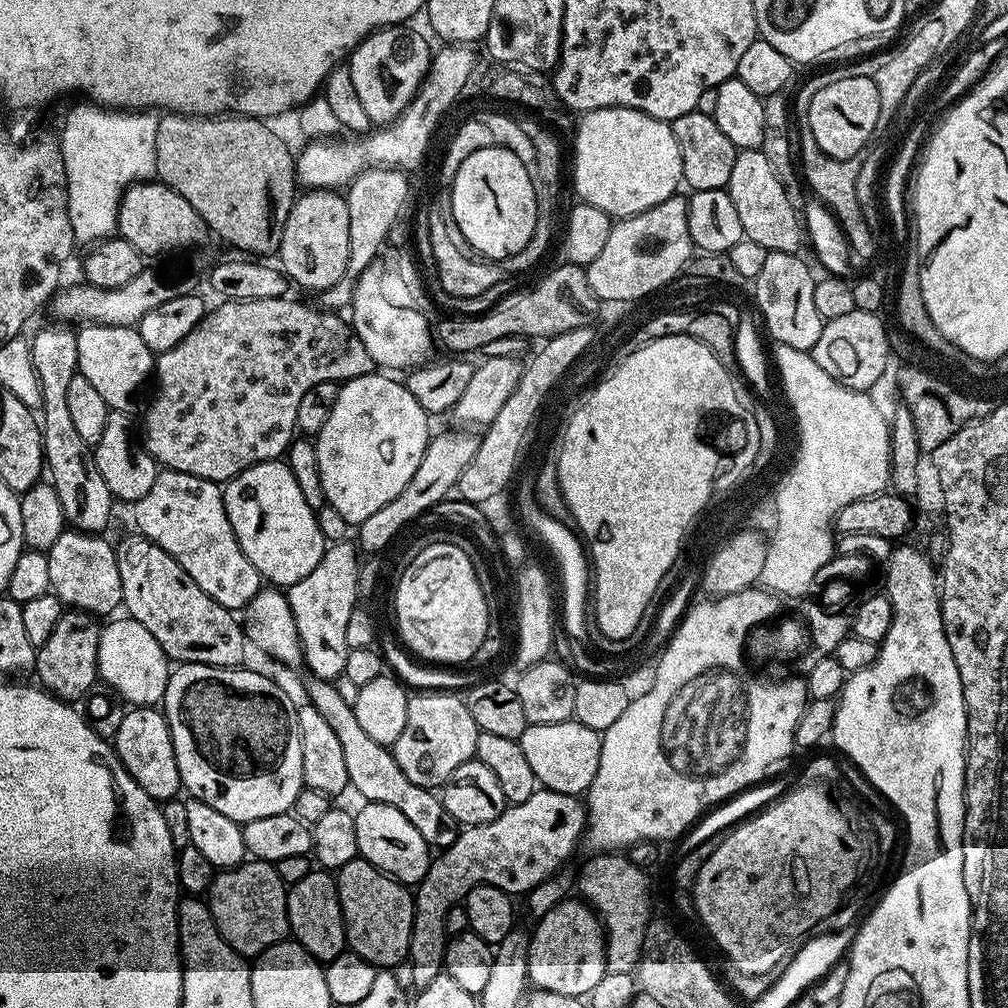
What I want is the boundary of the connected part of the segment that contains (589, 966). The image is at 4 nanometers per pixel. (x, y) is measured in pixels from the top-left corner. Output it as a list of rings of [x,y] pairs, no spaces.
[[[566,898],[554,910],[535,921],[536,929],[531,929],[528,941],[528,978],[533,989],[554,990],[554,994],[570,994],[583,997],[602,982],[606,971],[604,963],[604,929],[600,917],[583,899]]]

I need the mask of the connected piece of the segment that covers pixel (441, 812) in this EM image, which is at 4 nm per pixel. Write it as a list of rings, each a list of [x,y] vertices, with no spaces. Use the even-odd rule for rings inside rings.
[[[317,678],[309,681],[307,703],[313,704],[318,714],[322,714],[322,718],[326,718],[327,724],[334,729],[338,743],[342,746],[342,758],[346,762],[351,791],[364,796],[360,798],[367,803],[394,806],[394,810],[406,814],[406,818],[410,818],[410,823],[418,829],[418,834],[426,838],[429,849],[443,850],[454,846],[454,842],[460,837],[462,825],[454,818],[454,814],[450,814],[450,810],[446,810],[439,795],[433,789],[410,782],[410,778],[402,774],[402,766],[398,766],[391,751],[385,745],[374,742],[374,738],[370,738],[366,730],[362,730],[352,705],[342,699],[342,694],[338,694],[335,683]]]

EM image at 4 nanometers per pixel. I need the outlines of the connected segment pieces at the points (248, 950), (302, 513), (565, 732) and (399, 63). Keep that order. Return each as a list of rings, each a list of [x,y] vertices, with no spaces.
[[[252,858],[236,868],[217,871],[206,893],[206,903],[222,938],[245,958],[267,953],[289,935],[288,888],[277,874],[275,863]]]
[[[283,459],[250,466],[227,481],[223,493],[230,526],[234,526],[246,558],[254,562],[265,581],[287,586],[306,578],[318,566],[326,541],[322,530],[318,530],[316,514],[306,506],[306,498],[302,498],[302,490]]]
[[[576,719],[557,724],[529,724],[520,735],[522,754],[530,761],[537,781],[558,794],[583,797],[598,774],[601,733],[582,726]]]
[[[407,26],[380,28],[371,32],[346,60],[354,90],[362,98],[362,107],[373,125],[393,124],[410,106],[432,66],[433,45],[426,38],[411,33]]]

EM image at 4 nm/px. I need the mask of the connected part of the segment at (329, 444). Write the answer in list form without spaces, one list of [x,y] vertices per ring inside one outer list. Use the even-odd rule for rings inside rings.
[[[369,374],[340,384],[338,402],[334,402],[334,410],[330,410],[330,419],[326,426],[316,433],[314,443],[318,454],[318,470],[322,470],[322,490],[325,491],[327,507],[338,510],[342,518],[346,518],[349,526],[358,526],[370,518],[377,510],[382,510],[386,502],[394,502],[402,490],[406,490],[406,482],[414,478],[414,470],[422,462],[422,454],[426,454],[426,446],[430,439],[428,423],[430,417],[418,406],[418,398],[410,394],[407,383],[391,380],[391,375]]]

